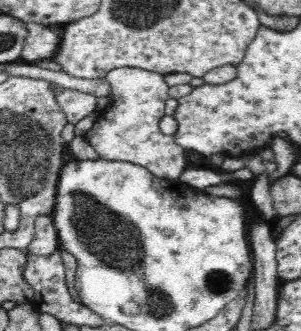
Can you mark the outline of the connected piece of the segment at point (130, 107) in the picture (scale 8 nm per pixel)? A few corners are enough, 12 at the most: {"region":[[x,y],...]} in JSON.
{"region":[[128,66],[84,139],[104,160],[175,181],[186,149],[164,134],[164,74]]}

